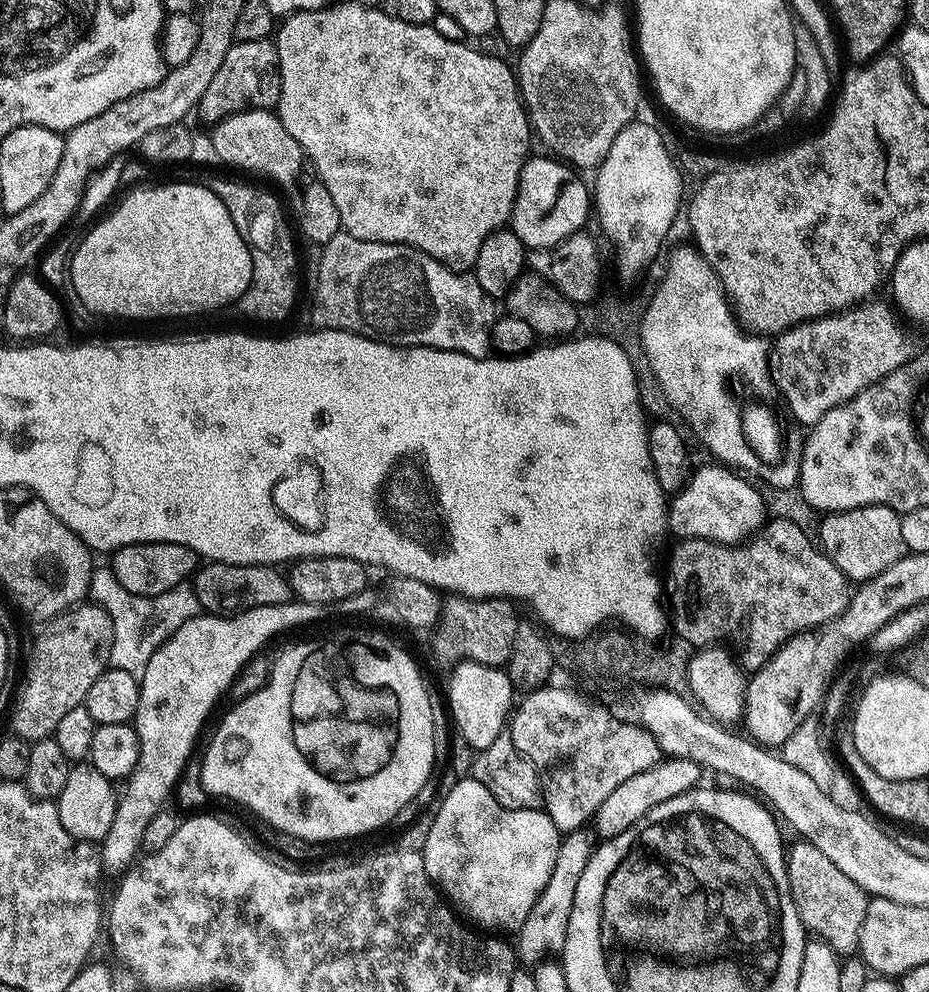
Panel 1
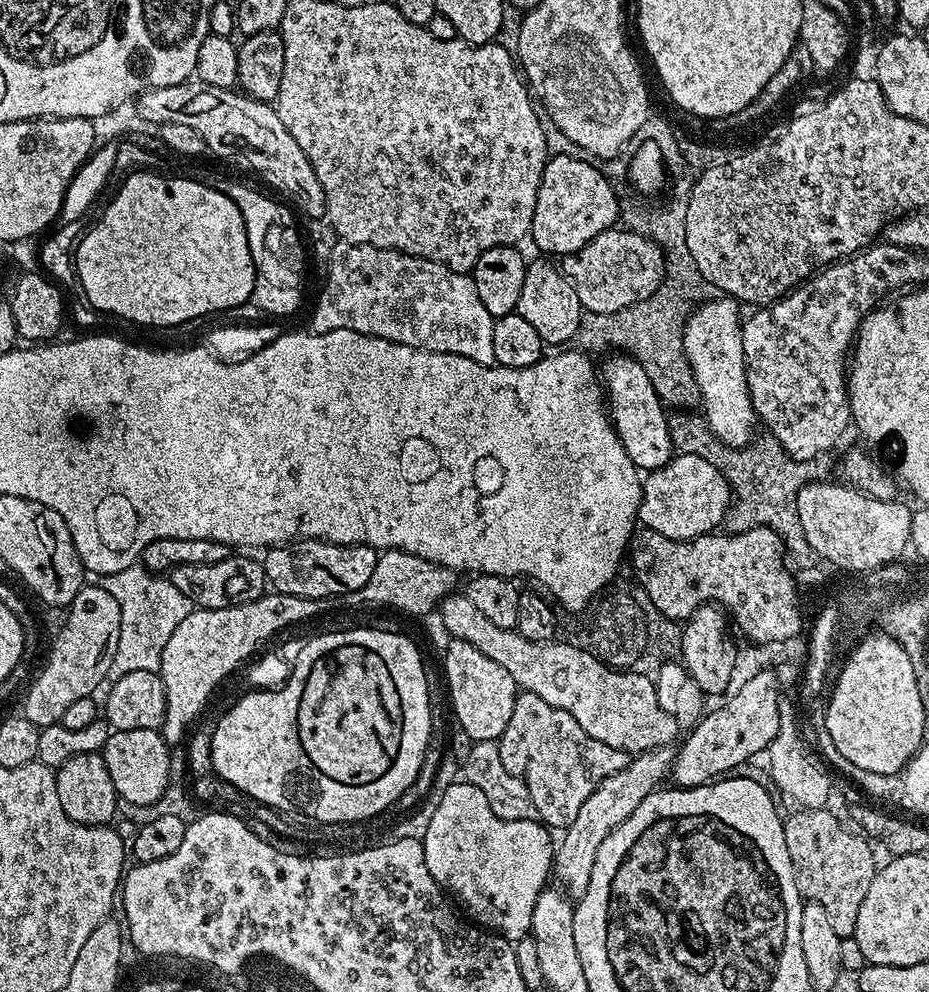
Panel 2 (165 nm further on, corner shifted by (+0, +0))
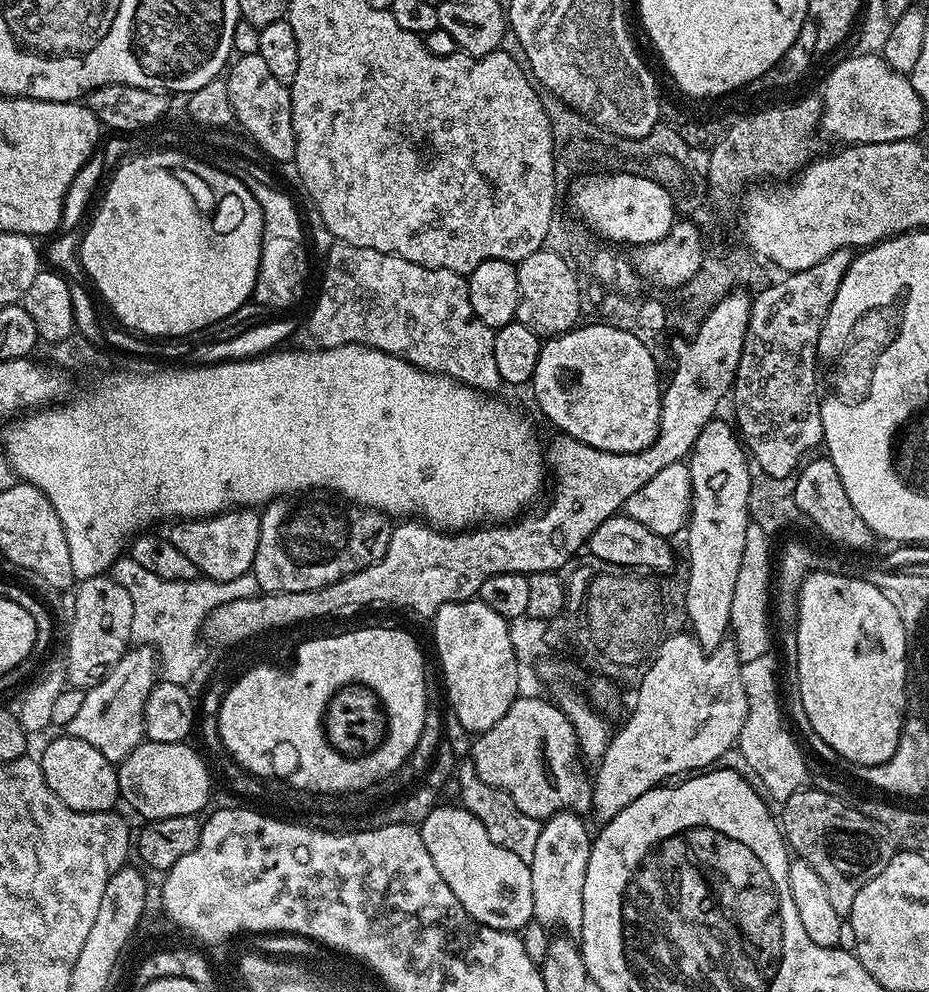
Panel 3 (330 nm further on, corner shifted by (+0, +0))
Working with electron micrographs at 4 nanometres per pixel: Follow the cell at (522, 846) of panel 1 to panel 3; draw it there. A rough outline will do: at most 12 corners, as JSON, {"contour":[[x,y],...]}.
{"contour":[[468,808],[419,825],[466,914],[519,933],[534,920],[529,861]]}

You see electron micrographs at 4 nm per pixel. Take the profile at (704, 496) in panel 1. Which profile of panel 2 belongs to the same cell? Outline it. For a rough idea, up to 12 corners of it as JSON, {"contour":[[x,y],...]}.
{"contour":[[698,454],[642,480],[639,523],[693,540],[725,523],[728,480]]}

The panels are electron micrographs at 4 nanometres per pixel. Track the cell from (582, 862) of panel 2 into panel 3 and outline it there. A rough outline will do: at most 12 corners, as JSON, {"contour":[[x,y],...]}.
{"contour":[[667,636],[590,780],[591,815],[711,769],[748,709],[736,645]]}

